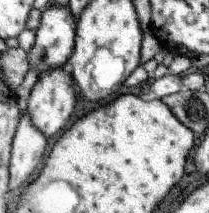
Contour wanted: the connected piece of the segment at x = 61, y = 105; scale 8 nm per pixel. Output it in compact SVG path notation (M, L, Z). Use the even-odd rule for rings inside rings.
M61 67L37 75L28 94L26 112L32 126L45 138L65 128L75 108L75 93L71 89L74 83L71 74Z

